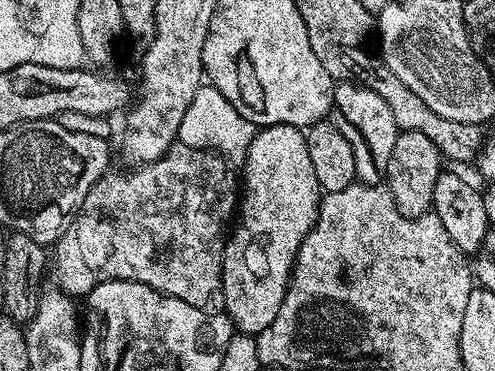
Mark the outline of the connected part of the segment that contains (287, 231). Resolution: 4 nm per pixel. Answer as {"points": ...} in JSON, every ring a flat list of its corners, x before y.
{"points":[[268,125,259,128,252,139,252,147,248,147,246,163,240,170,240,217,242,213,242,226,233,230,232,236,227,240,226,248,222,250,222,304,224,312,234,322,235,330,239,334,257,335,264,331,276,319,276,311,280,311,284,303,286,289,289,287,290,278,294,272,294,260,298,257,300,247,308,235,310,228,318,221,318,206,324,196,318,184,316,170,312,167,312,159,308,156,308,143,305,132,296,125]]}

